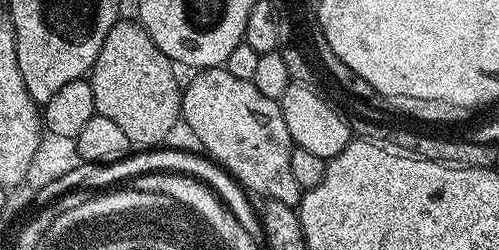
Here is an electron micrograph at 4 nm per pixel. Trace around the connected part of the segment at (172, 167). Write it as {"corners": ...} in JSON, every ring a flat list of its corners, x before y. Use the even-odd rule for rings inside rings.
{"corners":[[159,145,154,149,139,149,134,153,127,155,121,161,116,163,89,163,79,166,71,173,66,173,63,177,57,178,57,181,52,181,37,192,38,198,51,199,54,195,63,195,66,191,71,191,74,187,79,187,82,183,88,183,91,187,99,187,102,183,115,183,117,185,126,184,126,179,135,179,138,175,154,175,160,177,168,175,184,175,186,178,195,179,215,192,223,206,231,211,233,217,240,219,251,219,251,214,256,211,252,200,249,198,248,192,239,186,238,181,225,170,222,165,215,162,214,159,206,154,198,153,194,155,191,151,178,151,175,147,167,147,168,145]]}

